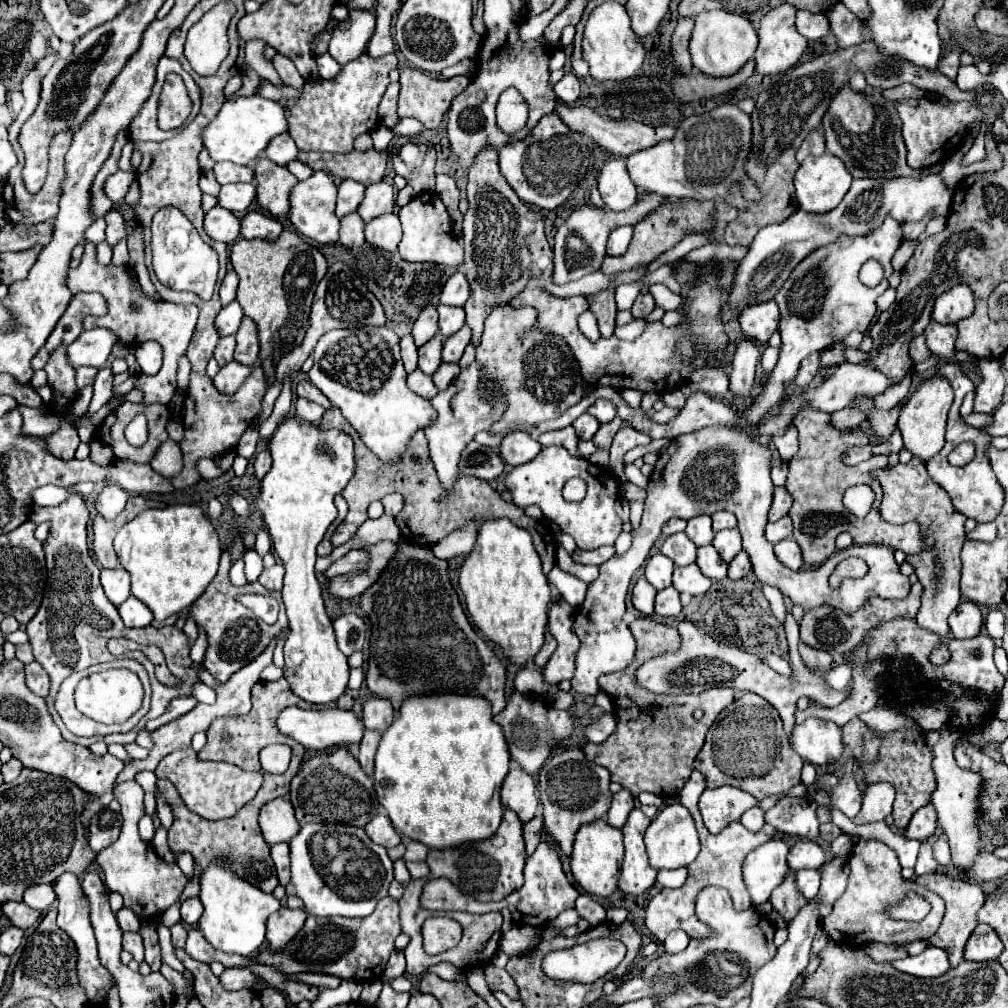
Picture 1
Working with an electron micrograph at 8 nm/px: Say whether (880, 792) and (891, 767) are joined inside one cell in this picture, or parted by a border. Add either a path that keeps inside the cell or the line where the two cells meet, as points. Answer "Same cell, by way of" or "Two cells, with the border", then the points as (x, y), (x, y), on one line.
Two cells, with the border (867, 786), (887, 782), (891, 783), (895, 788), (897, 797), (892, 806), (891, 817)

